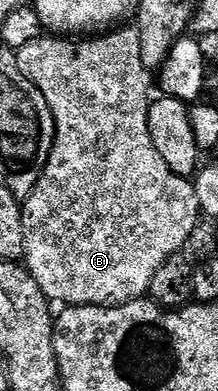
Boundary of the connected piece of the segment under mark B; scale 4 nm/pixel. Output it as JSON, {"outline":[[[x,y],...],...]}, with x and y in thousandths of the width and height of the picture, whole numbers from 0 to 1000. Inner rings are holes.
{"outline":[[[532,72],[509,82],[463,84],[454,92],[404,92],[381,102],[317,102],[294,92],[206,92],[156,102],[156,113],[119,113],[119,123],[73,130],[73,151],[101,174],[101,184],[119,189],[142,210],[174,225],[174,235],[193,235],[193,246],[211,246],[211,266],[229,266],[229,286],[248,297],[248,317],[257,320],[257,355],[239,371],[229,389],[229,409],[202,432],[202,448],[174,460],[174,471],[138,491],[138,501],[106,509],[101,545],[110,550],[110,657],[119,685],[156,706],[156,716],[174,726],[174,737],[193,737],[193,747],[220,760],[225,775],[261,777],[257,772],[294,772],[298,785],[321,783],[550,783],[569,772],[606,772],[619,762],[651,762],[679,752],[688,726],[706,716],[706,696],[725,696],[725,685],[743,685],[743,675],[761,675],[761,665],[780,665],[803,650],[830,647],[849,634],[844,627],[862,619],[862,606],[899,588],[899,575],[927,565],[927,545],[899,499],[890,473],[867,458],[817,450],[798,440],[780,440],[780,427],[766,425],[761,409],[743,409],[743,399],[725,391],[725,379],[706,379],[706,358],[688,358],[688,317],[679,315],[679,276],[688,269],[688,248],[679,251],[679,199],[683,182],[661,176],[651,164],[651,113],[642,110],[638,74],[550,77],[569,72]]]}

